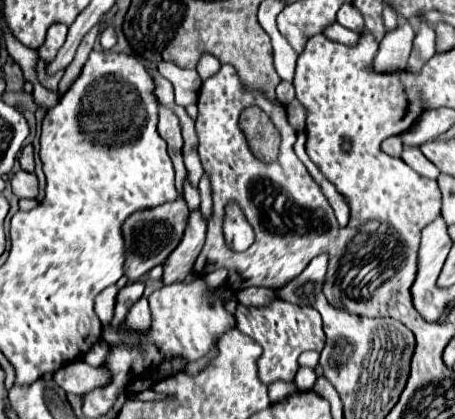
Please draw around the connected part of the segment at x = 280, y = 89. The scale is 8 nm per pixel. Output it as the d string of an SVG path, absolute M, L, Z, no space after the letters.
M281 81L277 85L277 99L281 105L289 105L293 99L295 99L295 89L293 89L293 83L287 83L287 81Z

